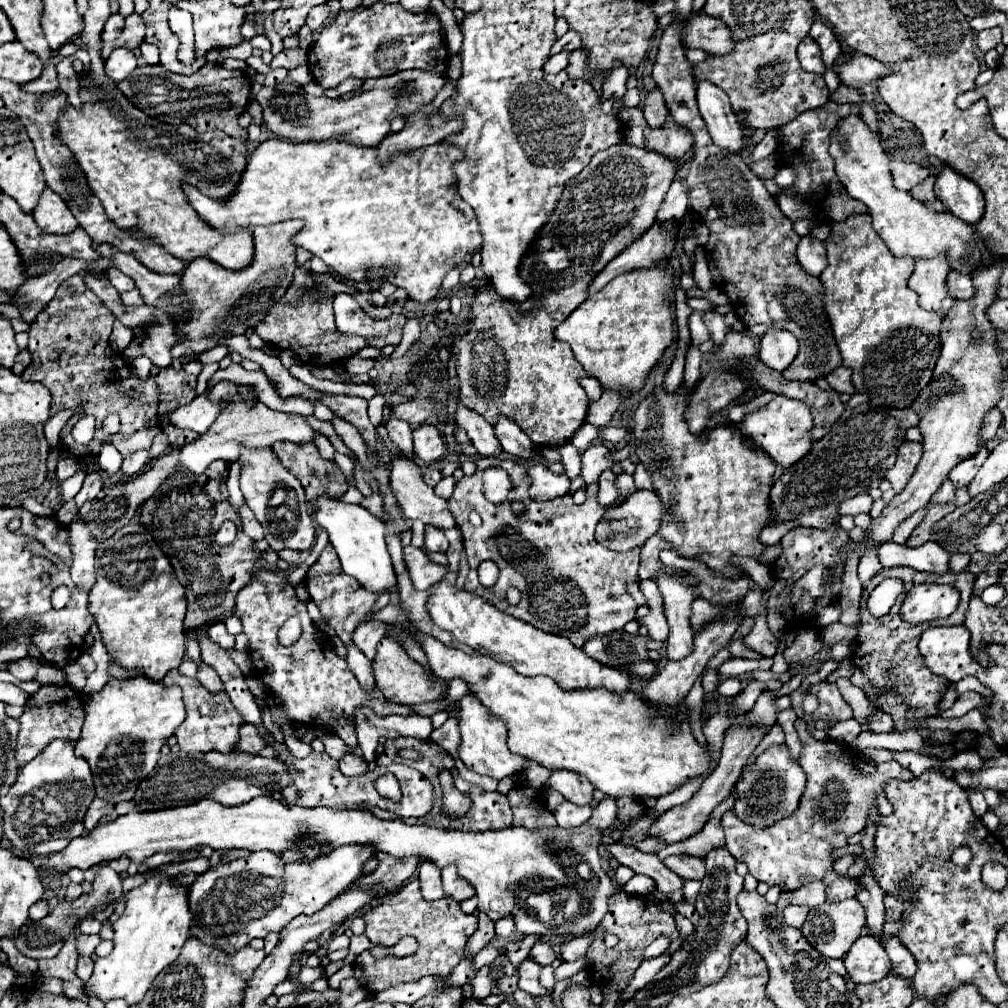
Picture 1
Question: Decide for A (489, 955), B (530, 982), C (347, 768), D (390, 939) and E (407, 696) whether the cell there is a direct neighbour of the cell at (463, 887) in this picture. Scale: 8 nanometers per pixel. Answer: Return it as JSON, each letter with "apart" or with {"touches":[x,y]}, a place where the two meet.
{"A":"apart","B":"apart","C":"apart","D":{"touches":[454,899]},"E":"apart"}

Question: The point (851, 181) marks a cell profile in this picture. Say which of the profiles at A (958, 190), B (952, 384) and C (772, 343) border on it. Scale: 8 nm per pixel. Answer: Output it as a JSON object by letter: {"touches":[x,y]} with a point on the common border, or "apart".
{"A":{"touches":[960,218]},"B":{"touches":[980,267]},"C":"apart"}

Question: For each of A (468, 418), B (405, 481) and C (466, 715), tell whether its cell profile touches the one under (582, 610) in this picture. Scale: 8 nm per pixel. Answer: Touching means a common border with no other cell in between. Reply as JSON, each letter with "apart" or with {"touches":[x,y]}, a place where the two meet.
{"A":{"touches":[490,455]},"B":{"touches":[452,514]},"C":"apart"}

